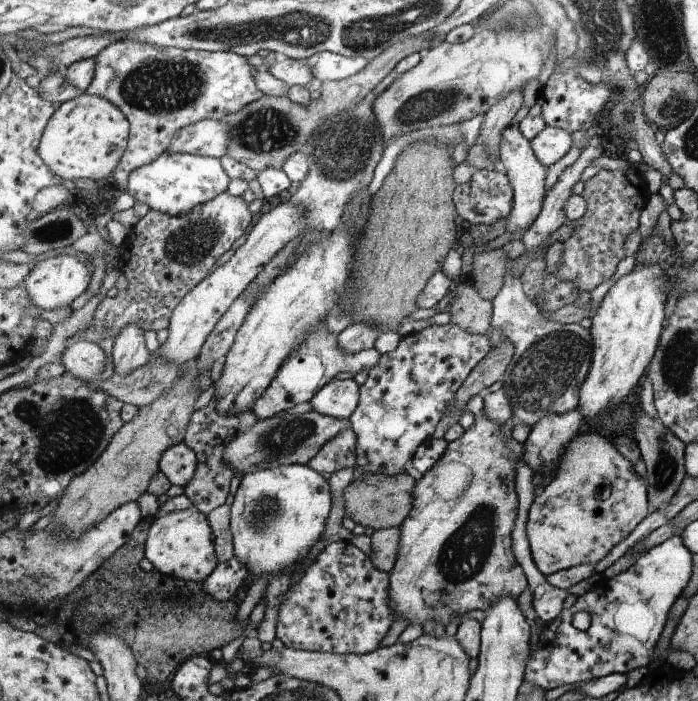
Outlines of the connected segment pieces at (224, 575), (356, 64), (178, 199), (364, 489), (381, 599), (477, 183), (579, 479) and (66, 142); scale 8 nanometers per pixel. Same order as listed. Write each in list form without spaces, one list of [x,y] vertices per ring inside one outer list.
[[[235,557],[227,564],[219,563],[217,570],[205,581],[205,590],[219,602],[230,601],[250,574],[251,570]]]
[[[332,51],[319,52],[319,54],[313,54],[311,58],[305,58],[302,61],[311,66],[313,76],[316,76],[322,83],[353,77],[361,70],[365,70],[370,62],[368,58],[346,57]]]
[[[169,149],[151,164],[135,169],[129,176],[125,192],[134,200],[148,204],[154,211],[179,216],[225,193],[231,179],[219,157],[171,152]]]
[[[373,471],[359,475],[343,492],[345,515],[356,524],[373,530],[401,527],[414,505],[414,488],[418,480],[409,474],[382,475]]]
[[[350,542],[329,543],[306,570],[300,581],[288,589],[278,610],[276,638],[297,650],[369,654],[379,649],[396,619],[390,599],[390,573],[379,570],[373,559]]]
[[[503,168],[481,169],[475,172],[469,182],[455,189],[454,202],[458,214],[471,225],[495,224],[497,220],[508,218],[510,215],[514,205],[514,187],[511,186]]]
[[[581,432],[580,435],[570,442],[567,451],[560,460],[560,467],[556,472],[556,476],[552,480],[551,484],[547,485],[535,499],[533,506],[530,508],[529,522],[527,524],[527,536],[529,536],[529,544],[535,559],[537,568],[541,570],[545,576],[554,575],[556,572],[562,570],[569,570],[570,568],[582,565],[582,564],[597,564],[600,560],[603,560],[615,546],[620,542],[623,542],[634,530],[647,518],[647,506],[649,506],[648,498],[648,483],[646,479],[637,474],[635,465],[619,452],[618,448],[602,433],[600,432]]]
[[[86,92],[69,100],[55,111],[43,134],[39,154],[47,166],[62,179],[91,178],[105,184],[110,181],[113,170],[119,166],[131,132],[130,119],[110,99]]]

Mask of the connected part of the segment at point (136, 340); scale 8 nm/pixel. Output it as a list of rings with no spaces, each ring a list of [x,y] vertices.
[[[127,323],[115,337],[112,360],[117,375],[127,378],[145,366],[151,357],[146,343],[146,330]]]

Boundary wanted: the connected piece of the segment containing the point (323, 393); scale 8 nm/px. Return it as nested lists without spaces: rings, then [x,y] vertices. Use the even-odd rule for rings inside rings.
[[[343,378],[328,382],[308,403],[323,416],[345,420],[358,409],[359,400],[360,385],[353,378]]]

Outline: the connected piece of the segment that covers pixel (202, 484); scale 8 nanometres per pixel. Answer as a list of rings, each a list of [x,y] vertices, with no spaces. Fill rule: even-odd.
[[[210,402],[202,410],[192,414],[184,440],[187,442],[187,446],[191,446],[196,452],[198,464],[197,472],[195,472],[193,480],[184,488],[184,492],[193,500],[193,504],[197,506],[196,509],[199,512],[208,515],[216,508],[225,505],[225,500],[231,490],[231,478],[235,474],[232,467],[225,466],[223,452],[235,436],[246,433],[257,420],[258,416],[253,412],[239,414],[235,418],[225,418],[225,416],[221,418]]]

